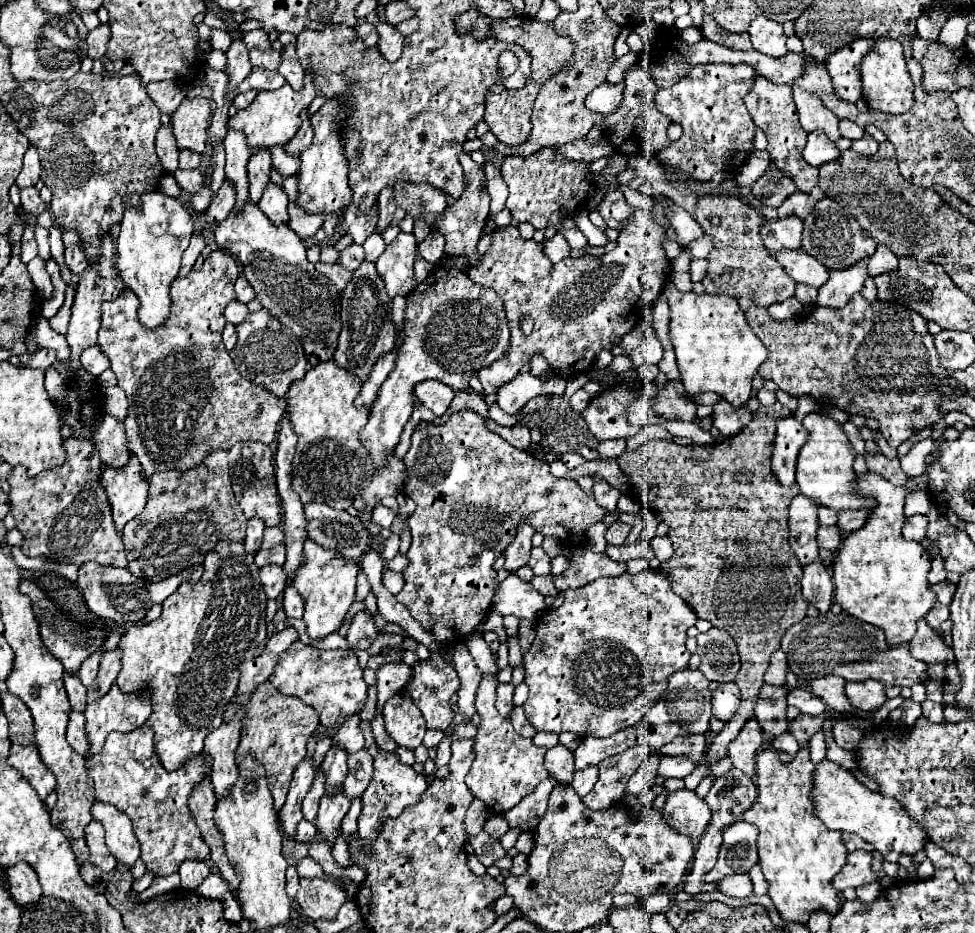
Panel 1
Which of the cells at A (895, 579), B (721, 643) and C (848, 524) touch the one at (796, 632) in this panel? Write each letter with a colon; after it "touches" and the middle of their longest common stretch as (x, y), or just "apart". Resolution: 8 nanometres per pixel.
A: touches (874, 626)
B: apart
C: apart

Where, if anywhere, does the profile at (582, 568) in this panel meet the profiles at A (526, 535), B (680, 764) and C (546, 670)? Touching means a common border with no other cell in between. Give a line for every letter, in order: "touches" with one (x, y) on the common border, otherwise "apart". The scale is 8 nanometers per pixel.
A: apart
B: apart
C: touches (596, 579)

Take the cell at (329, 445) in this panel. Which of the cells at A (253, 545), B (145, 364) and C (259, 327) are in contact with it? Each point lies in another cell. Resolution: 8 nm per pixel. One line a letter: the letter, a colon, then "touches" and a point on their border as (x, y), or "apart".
A: apart
B: touches (286, 404)
C: touches (295, 380)

